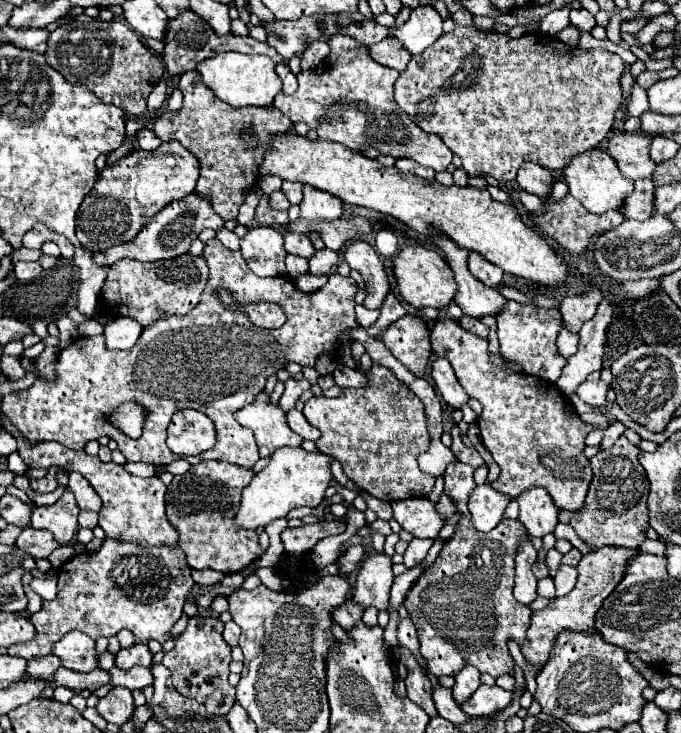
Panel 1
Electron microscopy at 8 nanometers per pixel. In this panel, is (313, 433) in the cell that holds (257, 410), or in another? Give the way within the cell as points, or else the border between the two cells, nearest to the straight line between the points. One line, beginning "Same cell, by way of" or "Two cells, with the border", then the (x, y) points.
Two cells, with the border (286, 413), (286, 419), (289, 428), (293, 430), (293, 432), (299, 434), (299, 436), (301, 436), (301, 438), (304, 439)

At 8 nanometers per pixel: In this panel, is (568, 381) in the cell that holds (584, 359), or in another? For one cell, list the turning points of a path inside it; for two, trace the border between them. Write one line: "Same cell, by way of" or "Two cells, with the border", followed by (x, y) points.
Same cell, by way of (575, 370)

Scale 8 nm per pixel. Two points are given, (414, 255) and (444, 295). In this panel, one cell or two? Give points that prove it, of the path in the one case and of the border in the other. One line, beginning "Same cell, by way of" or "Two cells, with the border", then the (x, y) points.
Same cell, by way of (433, 276), (440, 296)

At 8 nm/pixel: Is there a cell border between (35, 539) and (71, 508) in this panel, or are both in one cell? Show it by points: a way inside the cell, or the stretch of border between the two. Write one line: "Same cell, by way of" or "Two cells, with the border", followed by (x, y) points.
Two cells, with the border (30, 525), (33, 526), (33, 528), (49, 530), (49, 532), (53, 534), (55, 540), (60, 545)

